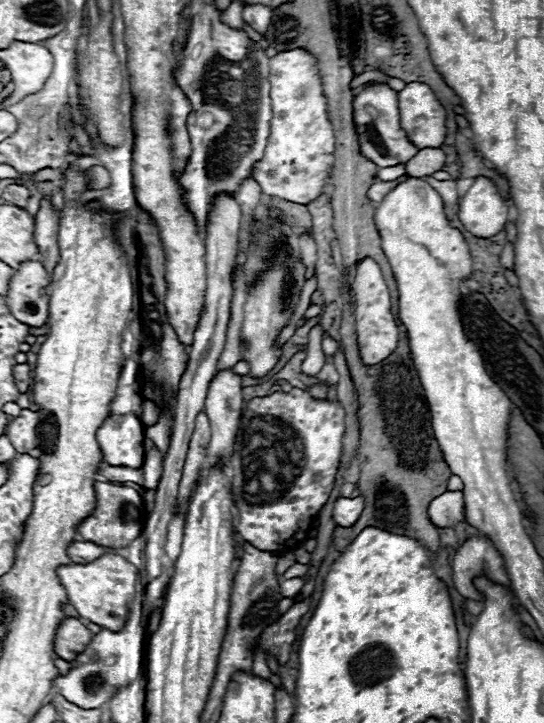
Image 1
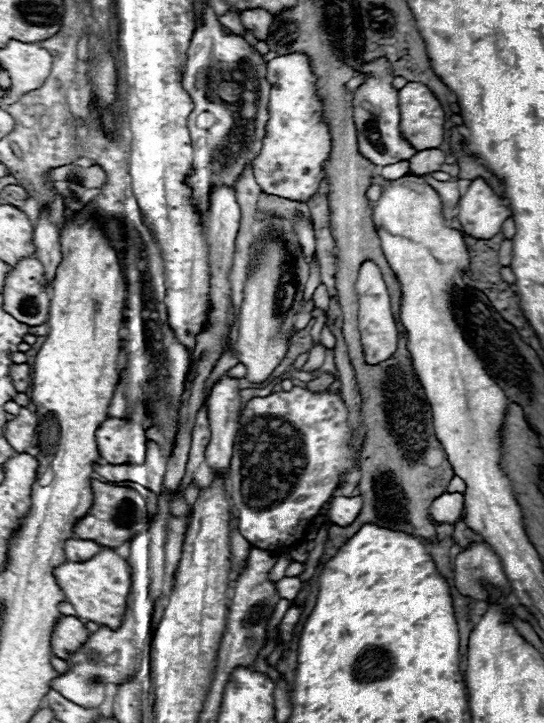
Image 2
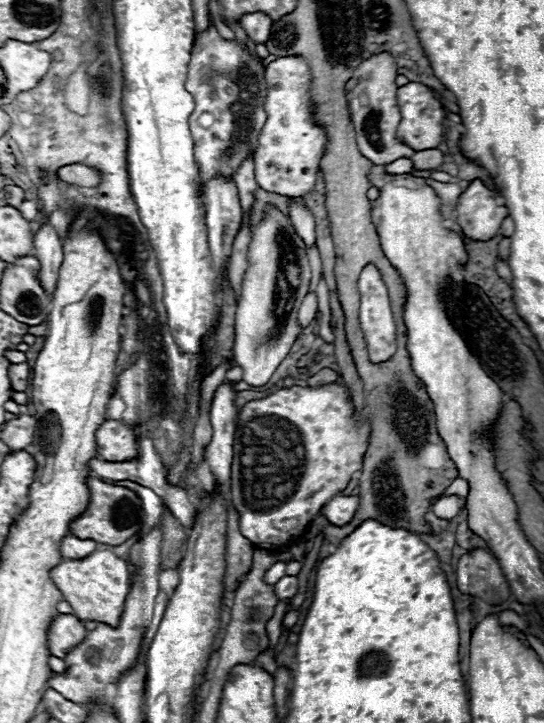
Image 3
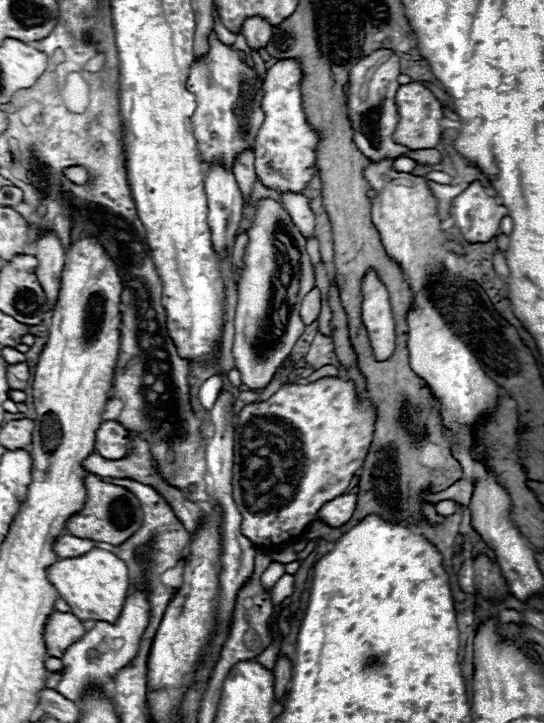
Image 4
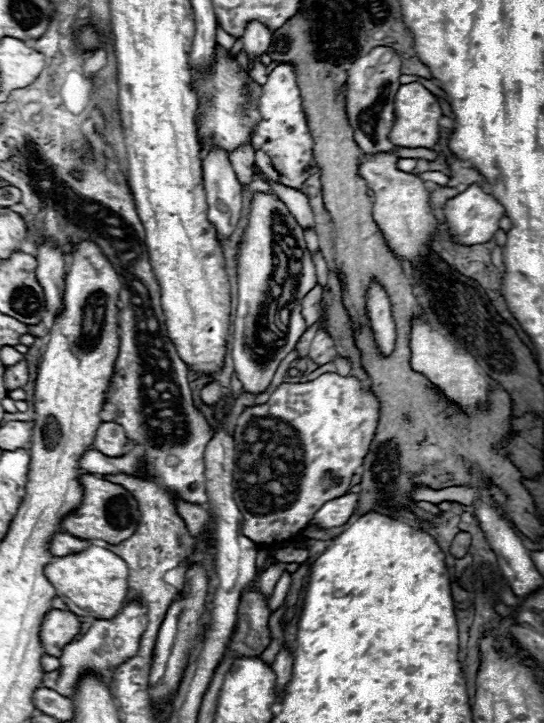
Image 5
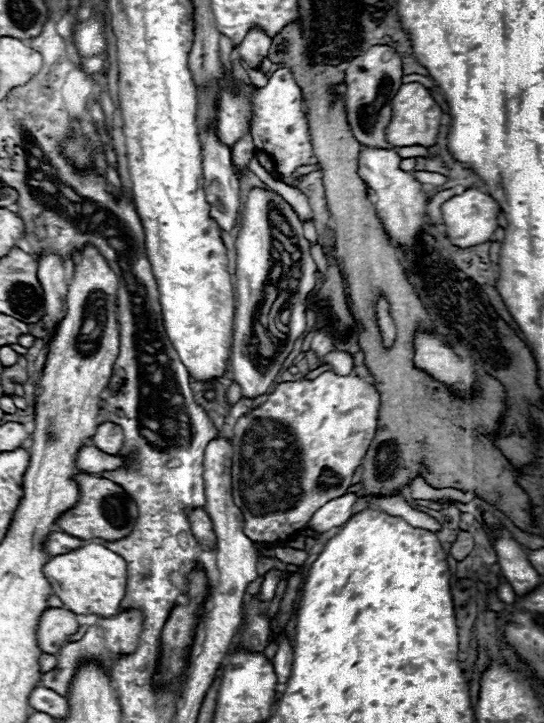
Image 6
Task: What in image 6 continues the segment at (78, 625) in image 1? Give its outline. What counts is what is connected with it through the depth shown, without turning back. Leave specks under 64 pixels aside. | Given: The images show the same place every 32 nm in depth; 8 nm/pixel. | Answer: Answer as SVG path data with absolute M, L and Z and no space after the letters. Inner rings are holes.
M48 608L42 612L38 630L36 630L36 642L42 652L46 654L58 654L58 648L66 644L68 636L78 630L76 614L66 608Z

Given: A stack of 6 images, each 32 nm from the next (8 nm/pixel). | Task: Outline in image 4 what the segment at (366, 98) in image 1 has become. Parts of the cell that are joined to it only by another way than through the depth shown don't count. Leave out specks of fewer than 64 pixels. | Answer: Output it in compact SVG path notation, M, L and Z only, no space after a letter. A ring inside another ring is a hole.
M380 48L372 54L360 58L350 68L348 78L348 90L346 90L346 106L348 106L348 118L354 128L354 142L362 150L364 156L372 160L380 160L382 156L394 156L400 158L408 148L392 142L392 132L398 124L398 112L396 112L396 90L400 76L400 60L392 50Z

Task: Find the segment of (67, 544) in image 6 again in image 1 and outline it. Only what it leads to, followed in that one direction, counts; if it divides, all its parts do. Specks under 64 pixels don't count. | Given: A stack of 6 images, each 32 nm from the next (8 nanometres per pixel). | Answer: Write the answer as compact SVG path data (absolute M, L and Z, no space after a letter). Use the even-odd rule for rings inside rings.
M74 540L68 544L68 556L72 562L78 562L78 564L86 564L90 560L96 560L98 556L102 556L102 552L106 552L106 548L94 544L94 542Z

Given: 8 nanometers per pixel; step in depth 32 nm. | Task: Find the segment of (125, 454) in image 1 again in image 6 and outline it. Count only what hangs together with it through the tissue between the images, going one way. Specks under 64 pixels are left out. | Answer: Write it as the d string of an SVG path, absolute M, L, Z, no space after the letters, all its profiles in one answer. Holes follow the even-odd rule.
M104 422L96 428L94 436L92 436L92 444L106 452L106 454L118 454L120 448L122 448L122 442L124 442L124 434L122 430L116 426L116 424L110 424L110 422Z

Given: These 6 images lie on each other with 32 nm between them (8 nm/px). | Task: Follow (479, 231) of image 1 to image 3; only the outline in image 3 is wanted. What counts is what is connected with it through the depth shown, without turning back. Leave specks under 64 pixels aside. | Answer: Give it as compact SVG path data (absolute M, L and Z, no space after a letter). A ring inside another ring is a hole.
M480 180L470 182L456 202L456 222L462 234L472 240L494 238L506 216L508 208L498 206L496 198L490 196L490 190Z

